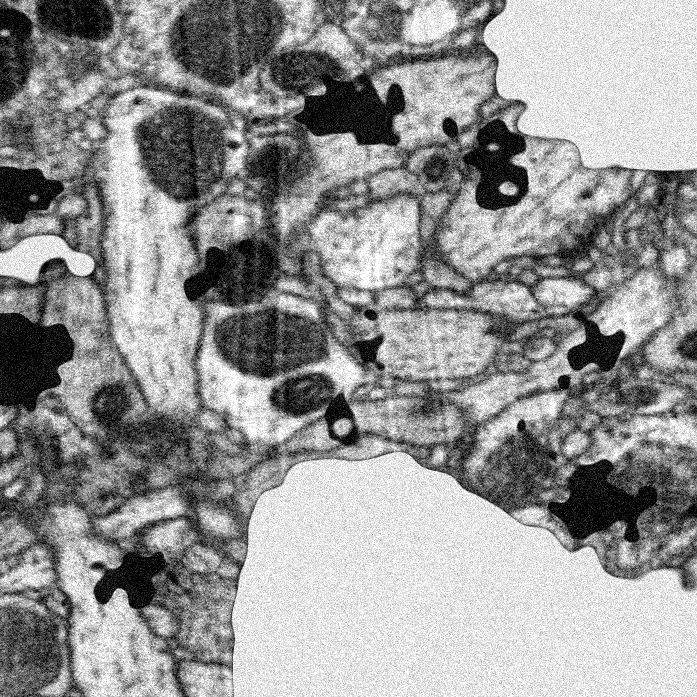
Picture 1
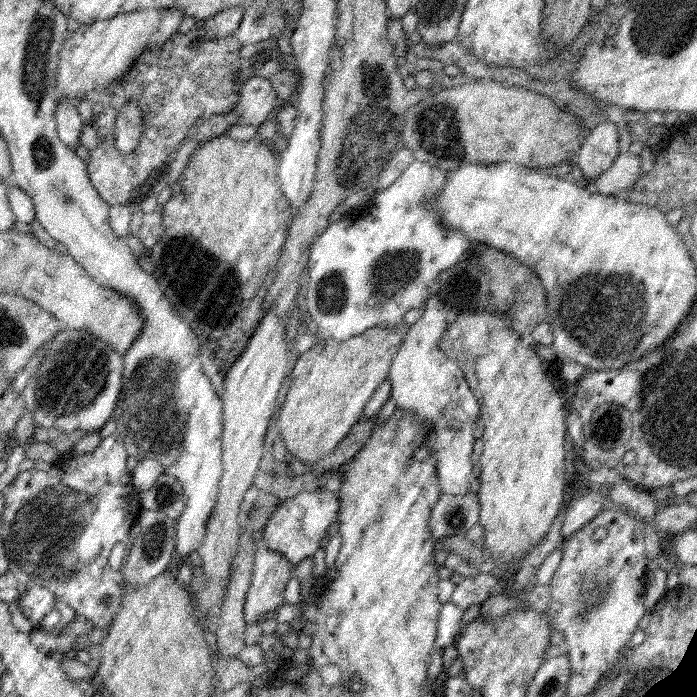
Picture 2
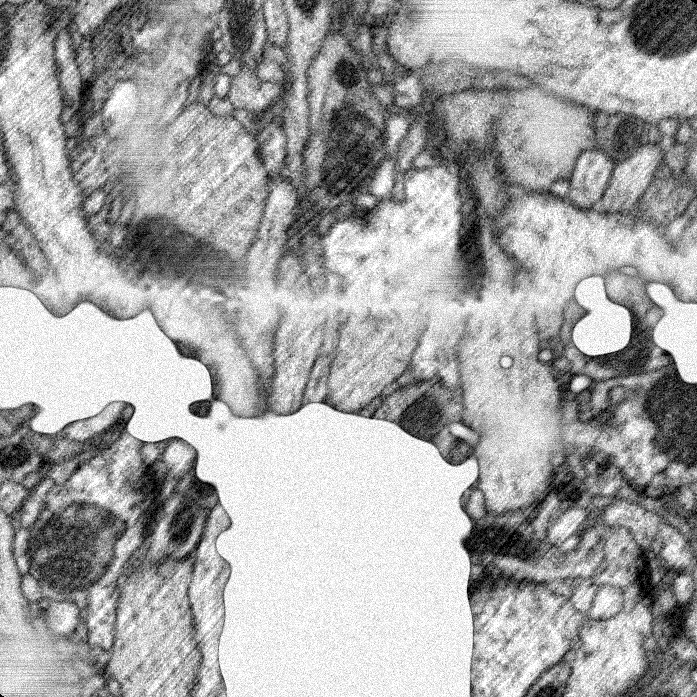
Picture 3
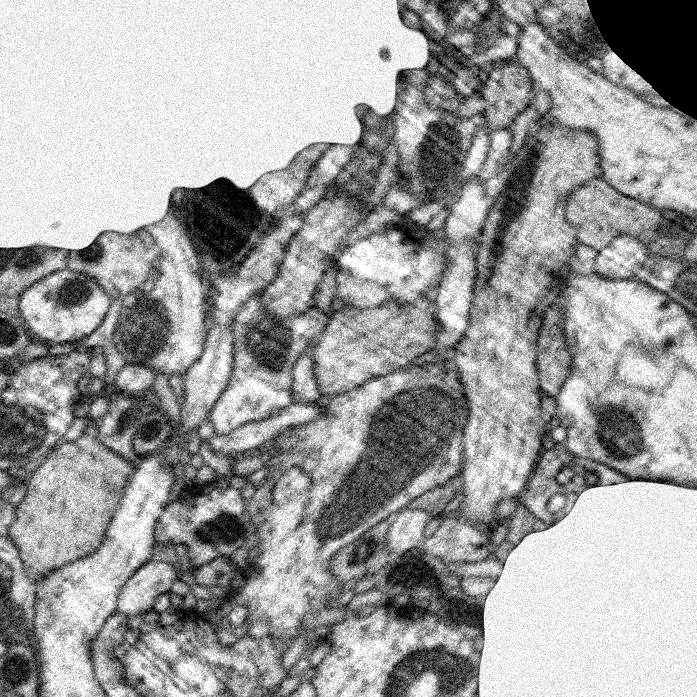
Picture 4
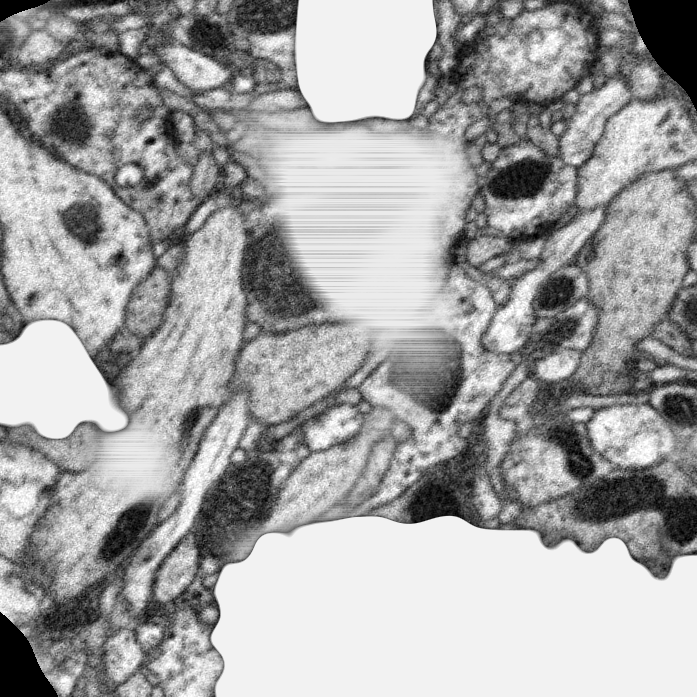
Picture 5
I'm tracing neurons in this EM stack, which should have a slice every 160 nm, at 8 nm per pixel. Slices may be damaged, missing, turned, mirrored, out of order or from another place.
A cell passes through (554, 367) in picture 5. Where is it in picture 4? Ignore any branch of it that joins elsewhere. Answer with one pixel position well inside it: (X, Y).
(133, 380)

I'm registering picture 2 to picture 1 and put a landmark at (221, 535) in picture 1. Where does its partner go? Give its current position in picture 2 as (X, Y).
(255, 149)

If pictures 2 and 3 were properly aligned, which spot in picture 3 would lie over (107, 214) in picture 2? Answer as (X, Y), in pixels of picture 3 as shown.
(82, 207)

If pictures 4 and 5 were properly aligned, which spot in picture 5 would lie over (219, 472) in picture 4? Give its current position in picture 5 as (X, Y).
(501, 244)

